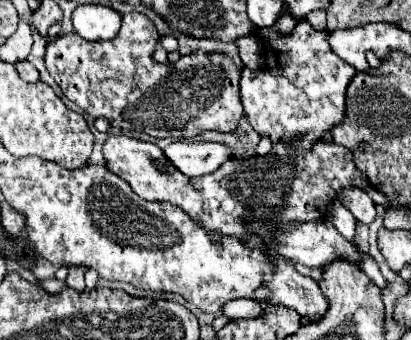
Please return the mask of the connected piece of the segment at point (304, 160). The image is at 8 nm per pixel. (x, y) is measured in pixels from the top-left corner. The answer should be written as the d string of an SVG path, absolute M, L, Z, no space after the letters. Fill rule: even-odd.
M110 136L104 144L104 158L106 166L124 178L140 198L170 202L182 208L214 240L234 236L248 248L266 248L260 236L248 232L248 224L276 230L284 224L314 222L320 216L318 210L328 208L336 188L344 188L344 182L368 182L354 166L350 150L326 140L312 142L308 150L290 148L278 140L272 144L270 156L230 158L216 172L202 178L184 176L168 164L168 158L156 144L128 136Z

